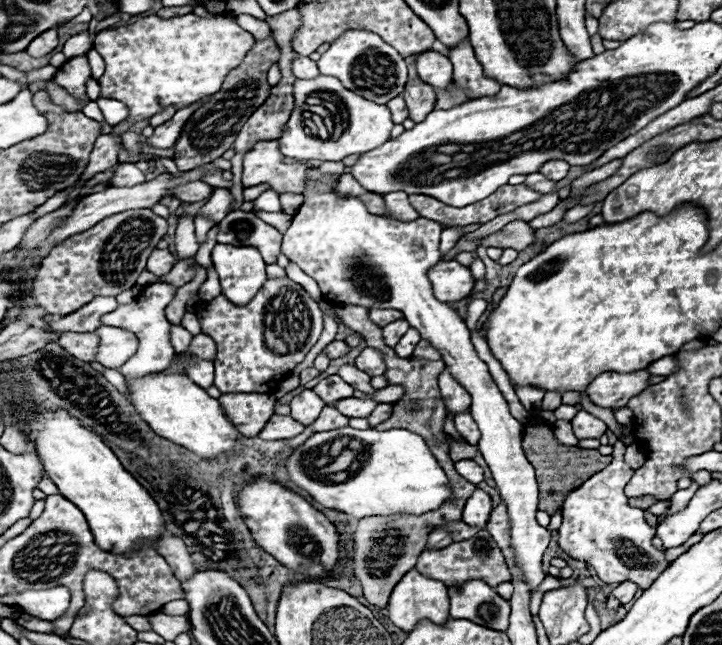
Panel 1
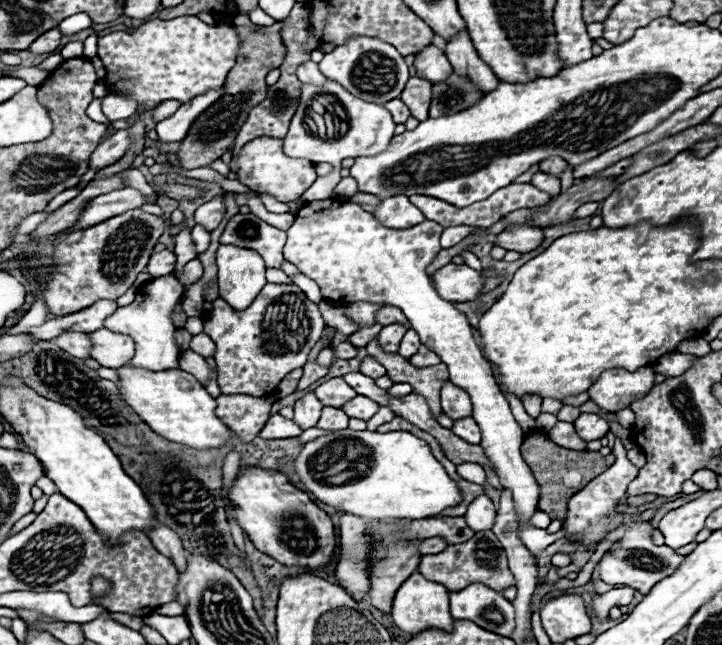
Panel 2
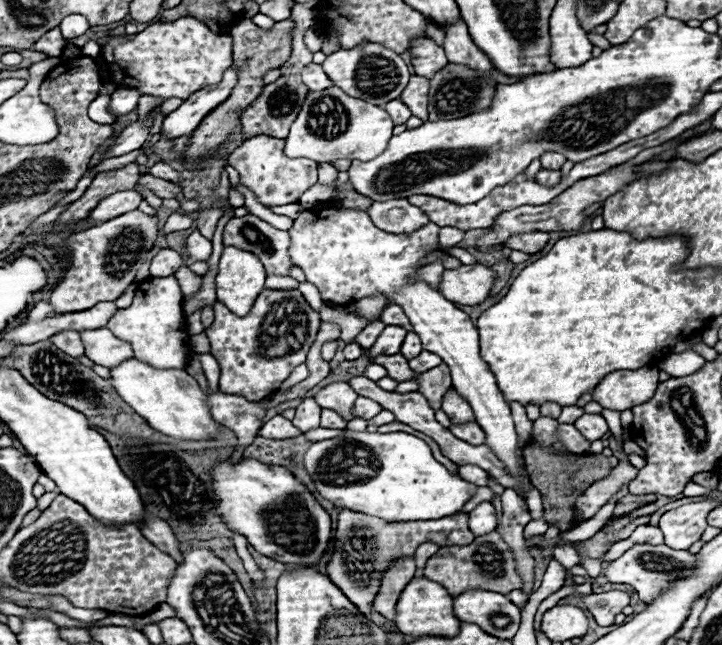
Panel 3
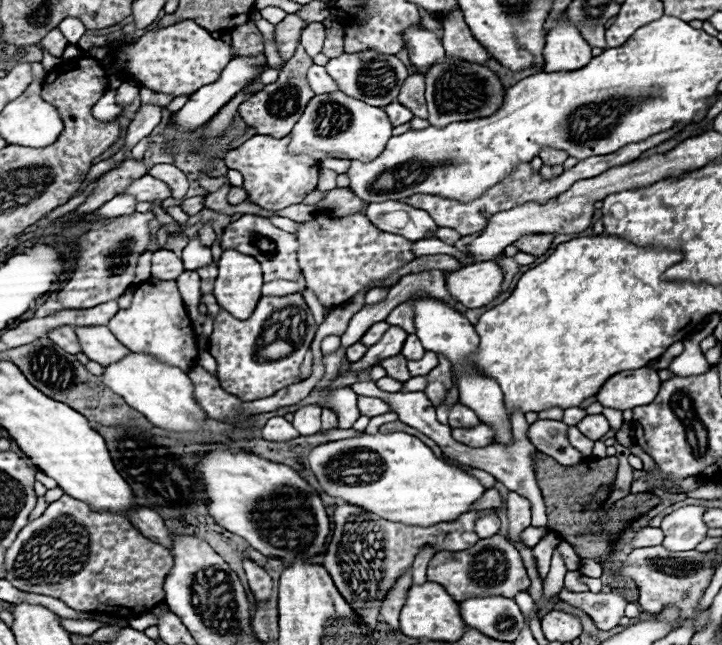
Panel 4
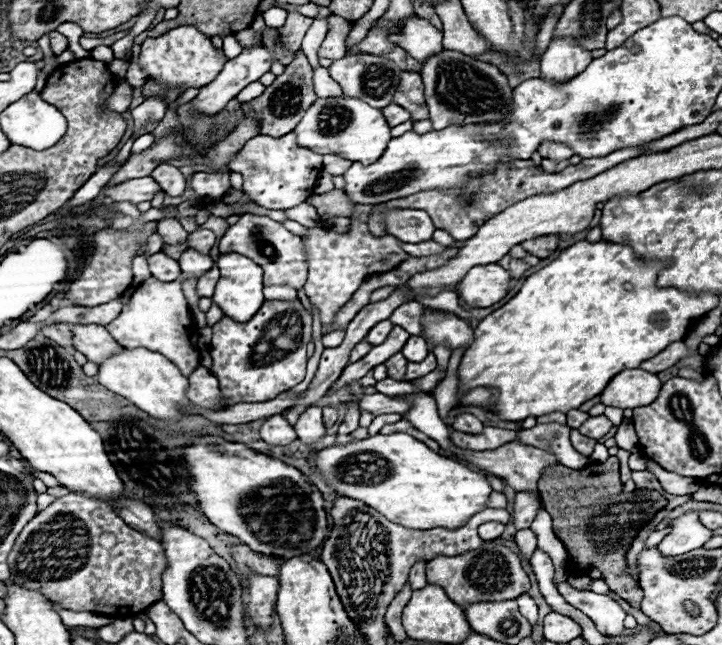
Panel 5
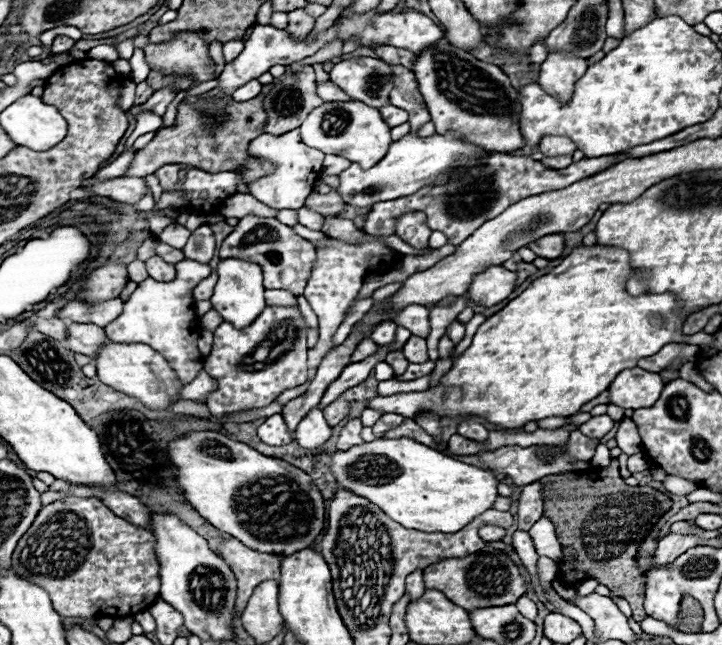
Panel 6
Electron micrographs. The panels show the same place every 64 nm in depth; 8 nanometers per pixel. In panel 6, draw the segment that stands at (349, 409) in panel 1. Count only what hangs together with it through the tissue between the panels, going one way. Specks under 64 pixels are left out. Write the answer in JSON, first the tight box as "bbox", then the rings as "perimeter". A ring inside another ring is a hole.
{"bbox":[368,246,688,428],"perimeter":[[[578,246],[574,248],[566,258],[562,258],[562,262],[558,266],[554,266],[548,274],[536,278],[518,298],[510,300],[502,310],[498,310],[496,314],[492,314],[490,318],[486,318],[484,324],[480,324],[478,332],[474,334],[474,340],[470,344],[470,348],[454,362],[452,370],[442,376],[440,384],[434,388],[428,388],[424,392],[406,392],[406,394],[394,394],[394,396],[374,396],[368,400],[368,408],[372,410],[380,410],[380,412],[394,412],[394,414],[402,414],[404,418],[412,418],[422,410],[436,410],[440,416],[482,416],[488,422],[500,426],[500,428],[520,428],[530,420],[542,420],[546,416],[572,416],[576,412],[580,412],[580,408],[590,402],[592,398],[596,398],[598,394],[602,394],[610,382],[626,368],[634,368],[636,362],[640,358],[648,358],[654,356],[662,346],[672,344],[672,342],[682,342],[684,334],[682,334],[682,324],[688,318],[688,314],[684,312],[680,300],[672,294],[672,292],[662,292],[662,294],[652,294],[652,292],[644,292],[640,296],[630,296],[624,290],[624,284],[628,278],[634,276],[634,268],[630,266],[630,256],[628,250],[624,248],[606,248],[606,246]]]}

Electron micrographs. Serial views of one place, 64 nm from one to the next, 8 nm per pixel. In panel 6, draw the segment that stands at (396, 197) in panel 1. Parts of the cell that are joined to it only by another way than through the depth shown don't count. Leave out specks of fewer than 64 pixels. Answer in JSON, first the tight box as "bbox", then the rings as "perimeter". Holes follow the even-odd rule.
{"bbox":[396,212,432,246],"perimeter":[[[406,212],[396,218],[396,236],[400,236],[410,246],[426,246],[432,230],[426,224],[426,216],[422,212]]]}

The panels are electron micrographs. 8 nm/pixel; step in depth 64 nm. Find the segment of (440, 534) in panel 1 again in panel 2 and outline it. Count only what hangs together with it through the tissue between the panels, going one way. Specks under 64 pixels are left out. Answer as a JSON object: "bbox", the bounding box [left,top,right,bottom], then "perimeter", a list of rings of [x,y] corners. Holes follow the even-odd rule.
{"bbox":[420,536,446,554],"perimeter":[[[434,536],[434,538],[428,538],[428,540],[422,540],[420,544],[420,554],[434,554],[434,552],[442,552],[446,548],[446,540],[440,538],[440,536]]]}

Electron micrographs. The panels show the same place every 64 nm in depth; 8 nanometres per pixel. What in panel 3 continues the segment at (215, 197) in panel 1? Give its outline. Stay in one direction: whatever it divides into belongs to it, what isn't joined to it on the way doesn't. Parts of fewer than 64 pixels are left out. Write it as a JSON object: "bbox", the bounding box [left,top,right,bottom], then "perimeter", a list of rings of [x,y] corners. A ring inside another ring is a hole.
{"bbox":[196,206,222,238],"perimeter":[[[210,206],[210,208],[206,208],[206,210],[200,210],[200,214],[198,214],[198,218],[196,218],[196,224],[198,224],[198,230],[206,236],[206,238],[212,238],[212,234],[214,234],[214,228],[216,228],[216,222],[220,220],[220,216],[222,216],[222,210],[220,210],[220,206]]]}

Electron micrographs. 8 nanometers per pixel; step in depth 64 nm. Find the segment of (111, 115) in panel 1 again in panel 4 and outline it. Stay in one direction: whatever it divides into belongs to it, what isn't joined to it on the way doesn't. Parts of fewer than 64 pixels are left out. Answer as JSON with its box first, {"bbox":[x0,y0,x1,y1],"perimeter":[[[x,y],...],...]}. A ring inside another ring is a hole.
{"bbox":[116,82,140,108],"perimeter":[[[124,82],[116,90],[116,104],[122,106],[122,108],[128,108],[138,96],[140,96],[140,88],[134,86],[134,84],[130,84],[130,82]]]}

